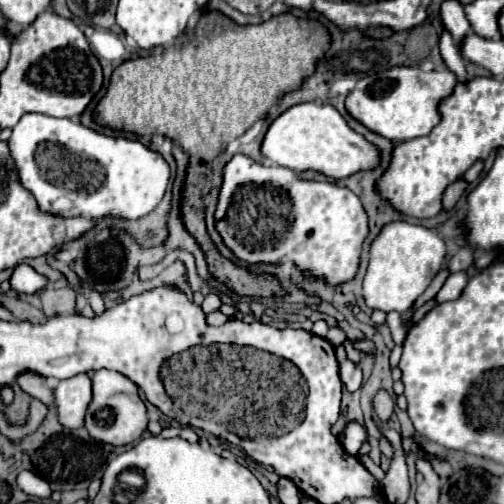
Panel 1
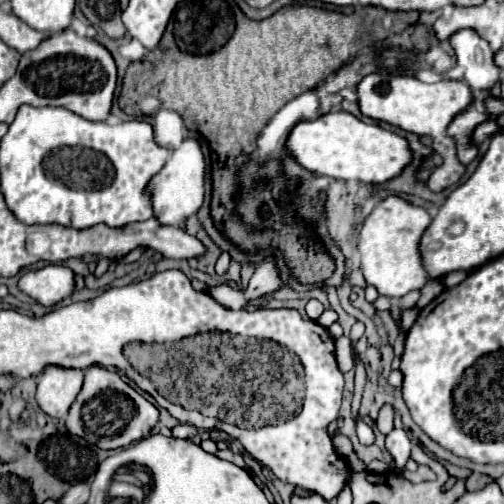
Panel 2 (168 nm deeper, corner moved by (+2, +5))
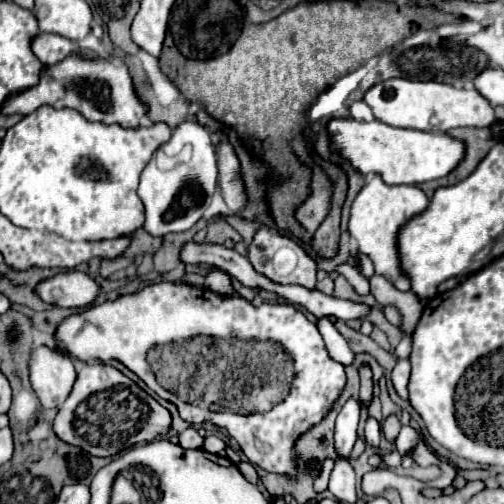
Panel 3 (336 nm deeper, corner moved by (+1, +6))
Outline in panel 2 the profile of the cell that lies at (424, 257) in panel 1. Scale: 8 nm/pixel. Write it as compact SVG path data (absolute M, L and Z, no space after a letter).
M398 195L382 199L366 217L360 229L358 249L362 255L362 271L368 285L374 285L380 295L400 299L408 291L420 289L426 283L426 269L418 253L418 241L432 217L424 207L412 205Z

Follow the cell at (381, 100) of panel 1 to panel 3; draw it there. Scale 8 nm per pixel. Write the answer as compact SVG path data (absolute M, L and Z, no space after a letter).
M389 78L375 86L371 86L363 100L373 110L373 116L389 126L397 128L413 128L425 132L447 132L459 126L475 126L487 128L495 122L495 114L491 104L475 90L453 88L451 84L441 84L435 80L415 82L407 78Z

